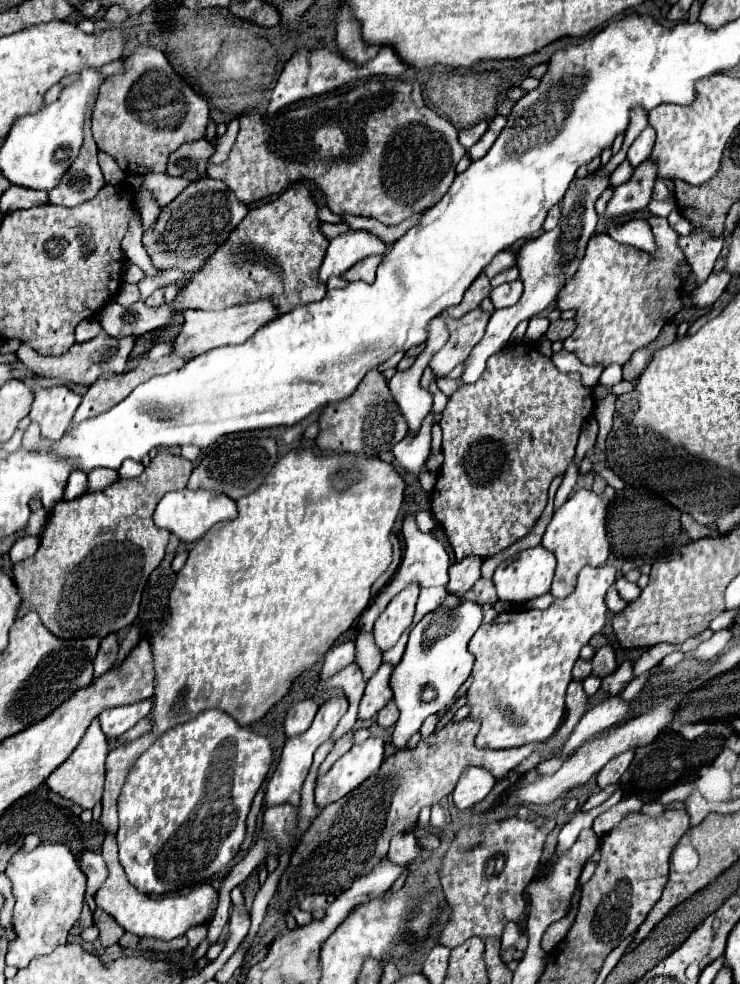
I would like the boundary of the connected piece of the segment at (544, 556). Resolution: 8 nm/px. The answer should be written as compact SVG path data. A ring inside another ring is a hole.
M545 547L521 551L511 563L501 563L493 575L501 601L525 603L549 593L555 571L555 555Z

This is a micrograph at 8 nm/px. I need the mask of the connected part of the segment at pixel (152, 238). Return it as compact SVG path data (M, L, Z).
M205 177L191 183L175 203L163 207L155 229L143 235L143 245L151 255L151 261L161 271L181 267L187 273L197 271L213 251L223 245L229 233L239 225L239 221L247 215L249 207L235 197L233 191L223 181Z

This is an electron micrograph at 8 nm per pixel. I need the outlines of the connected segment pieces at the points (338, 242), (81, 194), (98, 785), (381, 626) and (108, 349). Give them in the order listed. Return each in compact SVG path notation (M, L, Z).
M347 231L331 239L325 261L319 271L319 279L327 281L331 275L341 275L357 261L369 255L383 255L387 251L387 243L383 243L377 235L369 231Z
M87 117L87 131L85 131L83 147L81 147L77 159L65 171L61 183L49 191L53 205L77 207L77 205L93 199L105 185L101 167L97 163L97 145L91 135L89 121L91 119Z
M95 719L89 729L87 735L81 739L79 747L73 751L71 759L67 759L67 763L63 763L61 767L57 767L57 771L53 771L47 779L47 785L53 793L71 799L75 805L79 805L81 809L93 809L103 795L103 783L105 783L105 759L107 759L109 747L107 747L107 737L103 735L101 727L99 727L99 719Z
M415 585L405 587L399 595L391 599L387 609L375 621L373 633L375 633L375 643L381 651L391 649L399 641L399 637L411 627L417 595L419 595L419 587Z
M101 333L99 337L85 341L85 343L75 343L67 353L53 357L53 355L39 355L35 349L21 345L17 351L17 359L35 375L39 377L57 377L75 385L91 385L95 383L103 373L123 373L129 353L133 349L133 337L125 337L125 339L113 339L105 333Z

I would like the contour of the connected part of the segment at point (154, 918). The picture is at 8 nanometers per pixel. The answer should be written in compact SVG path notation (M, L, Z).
M115 835L105 837L101 853L103 853L103 859L107 863L109 877L103 883L103 887L99 887L99 891L95 893L95 903L97 903L97 907L105 909L125 931L135 933L139 937L157 937L157 939L163 939L163 941L171 941L175 937L185 935L185 931L189 927L209 921L209 917L213 913L213 895L215 895L215 889L210 884L201 883L201 885L191 888L186 894L177 894L173 897L161 896L158 899L153 899L145 893L139 893L127 881L123 867L117 859Z

